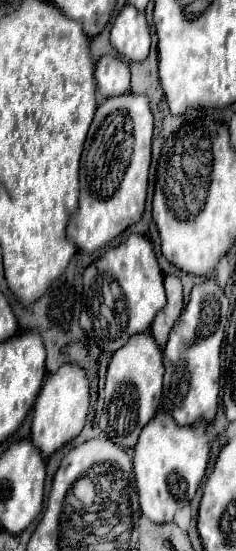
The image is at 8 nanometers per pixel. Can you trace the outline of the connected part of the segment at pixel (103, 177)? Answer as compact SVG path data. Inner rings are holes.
M127 93L99 105L81 155L79 211L67 225L67 237L81 251L93 253L105 247L141 219L149 185L151 135L153 115L145 95Z

